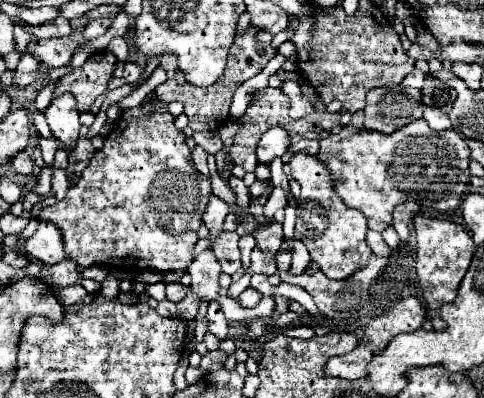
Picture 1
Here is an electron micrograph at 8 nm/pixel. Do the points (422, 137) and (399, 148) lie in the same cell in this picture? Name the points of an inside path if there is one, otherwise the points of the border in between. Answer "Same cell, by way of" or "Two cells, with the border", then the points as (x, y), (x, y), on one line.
Same cell, by way of (411, 139)

